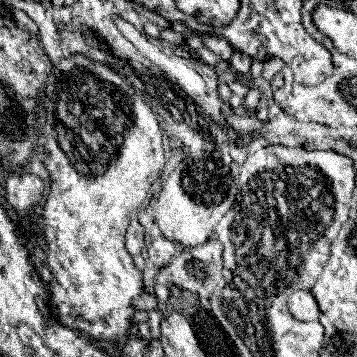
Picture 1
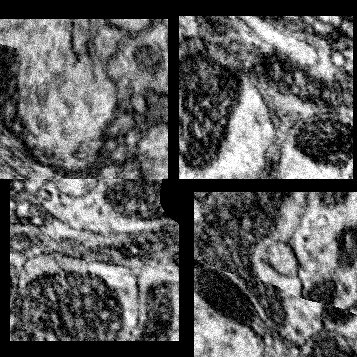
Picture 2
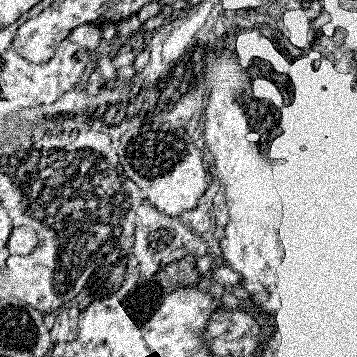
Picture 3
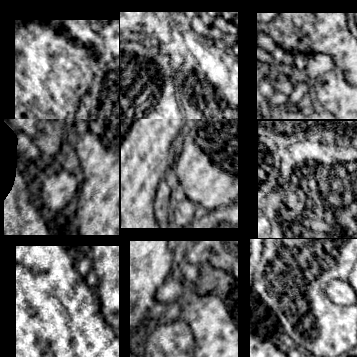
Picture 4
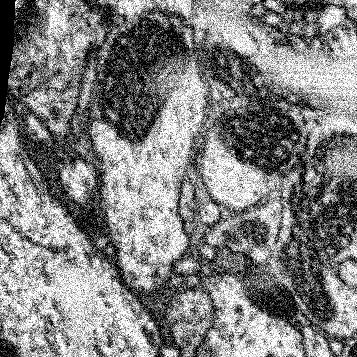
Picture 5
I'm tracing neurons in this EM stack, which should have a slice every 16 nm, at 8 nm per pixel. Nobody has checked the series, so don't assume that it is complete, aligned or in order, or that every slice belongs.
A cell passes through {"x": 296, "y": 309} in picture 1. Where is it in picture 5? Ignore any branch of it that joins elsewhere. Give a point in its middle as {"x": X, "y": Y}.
{"x": 354, "y": 274}

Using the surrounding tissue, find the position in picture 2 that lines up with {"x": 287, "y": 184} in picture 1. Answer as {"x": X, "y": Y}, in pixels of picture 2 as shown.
{"x": 69, "y": 291}

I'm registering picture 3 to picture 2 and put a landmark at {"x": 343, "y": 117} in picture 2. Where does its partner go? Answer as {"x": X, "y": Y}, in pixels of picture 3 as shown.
{"x": 134, "y": 131}

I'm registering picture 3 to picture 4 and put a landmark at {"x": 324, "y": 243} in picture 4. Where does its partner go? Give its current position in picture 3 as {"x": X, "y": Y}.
{"x": 38, "y": 190}

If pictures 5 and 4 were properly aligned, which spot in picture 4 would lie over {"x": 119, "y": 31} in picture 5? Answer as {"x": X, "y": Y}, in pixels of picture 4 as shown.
{"x": 106, "y": 66}

